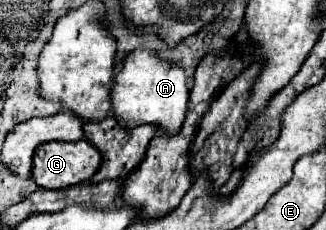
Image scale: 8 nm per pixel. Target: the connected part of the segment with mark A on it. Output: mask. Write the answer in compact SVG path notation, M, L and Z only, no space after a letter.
M139 47L127 55L123 61L123 69L117 73L113 81L113 117L121 119L123 125L133 127L139 123L157 123L161 129L175 133L181 129L187 103L189 103L189 87L185 69L175 63L161 59L155 49Z

